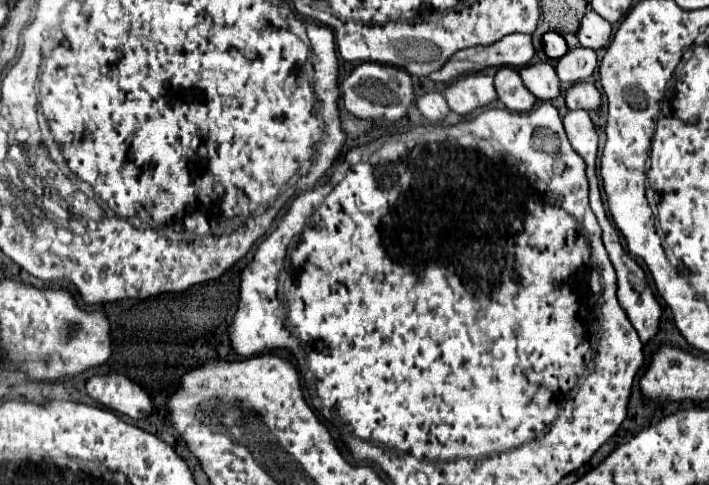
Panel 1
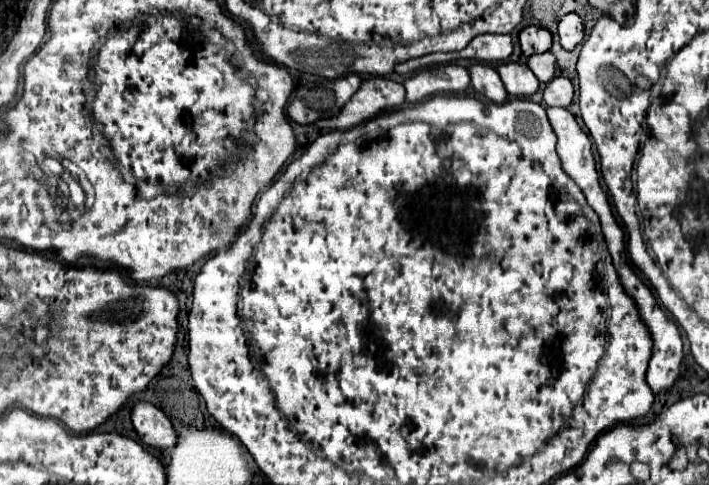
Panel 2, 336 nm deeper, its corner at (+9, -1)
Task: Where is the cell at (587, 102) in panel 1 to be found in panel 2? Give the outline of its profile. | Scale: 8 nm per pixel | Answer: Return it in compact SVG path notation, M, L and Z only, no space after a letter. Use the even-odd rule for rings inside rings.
M554 77L544 89L544 103L548 107L568 107L572 103L572 83L566 77Z

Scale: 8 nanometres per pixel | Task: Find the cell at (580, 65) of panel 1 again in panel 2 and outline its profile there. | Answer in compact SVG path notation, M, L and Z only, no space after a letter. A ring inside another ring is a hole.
M540 53L540 55L532 55L528 57L528 63L530 71L542 81L542 83L548 83L550 79L554 79L554 73L556 73L556 57L552 53Z

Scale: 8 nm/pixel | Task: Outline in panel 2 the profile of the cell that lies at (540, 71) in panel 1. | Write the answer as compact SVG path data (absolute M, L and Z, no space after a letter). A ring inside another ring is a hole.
M502 63L496 71L510 97L530 97L538 89L538 79L522 63Z

